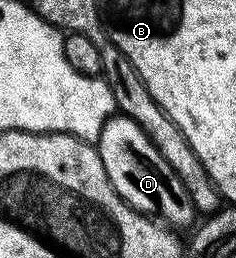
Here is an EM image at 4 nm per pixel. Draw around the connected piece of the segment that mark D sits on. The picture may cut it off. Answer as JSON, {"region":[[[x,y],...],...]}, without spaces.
{"region":[[[121,112],[110,117],[100,132],[96,149],[104,164],[104,172],[108,172],[112,188],[132,209],[147,216],[157,216],[170,228],[186,226],[196,218],[193,201],[181,183],[180,176],[133,119]]]}

